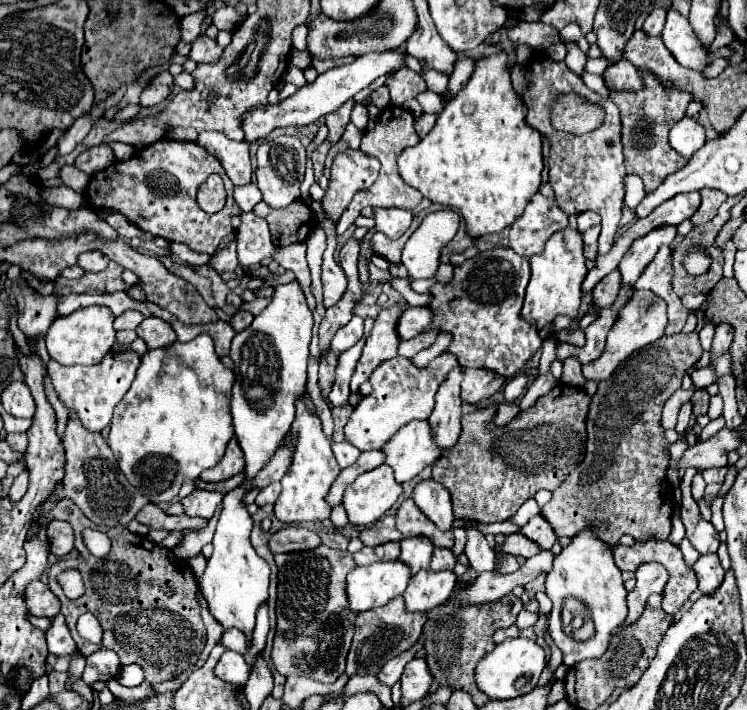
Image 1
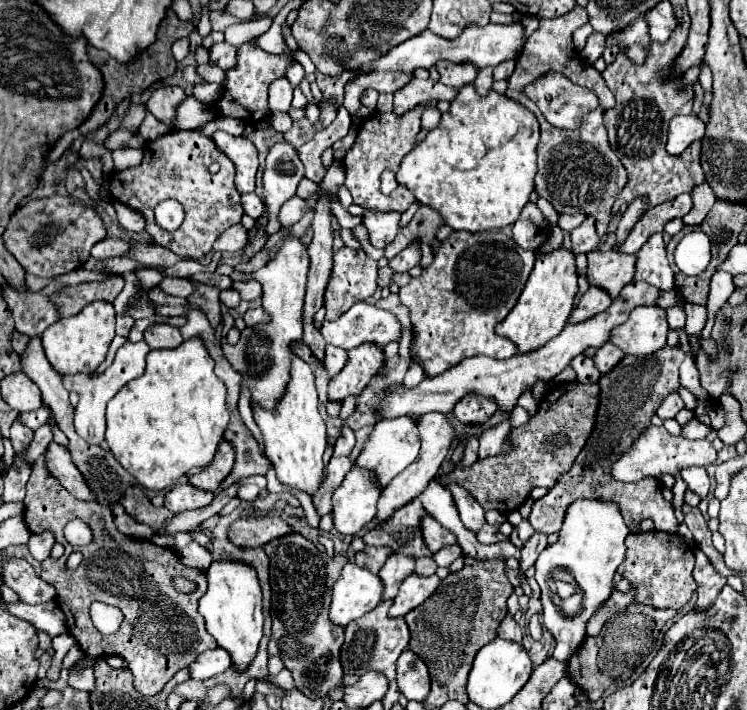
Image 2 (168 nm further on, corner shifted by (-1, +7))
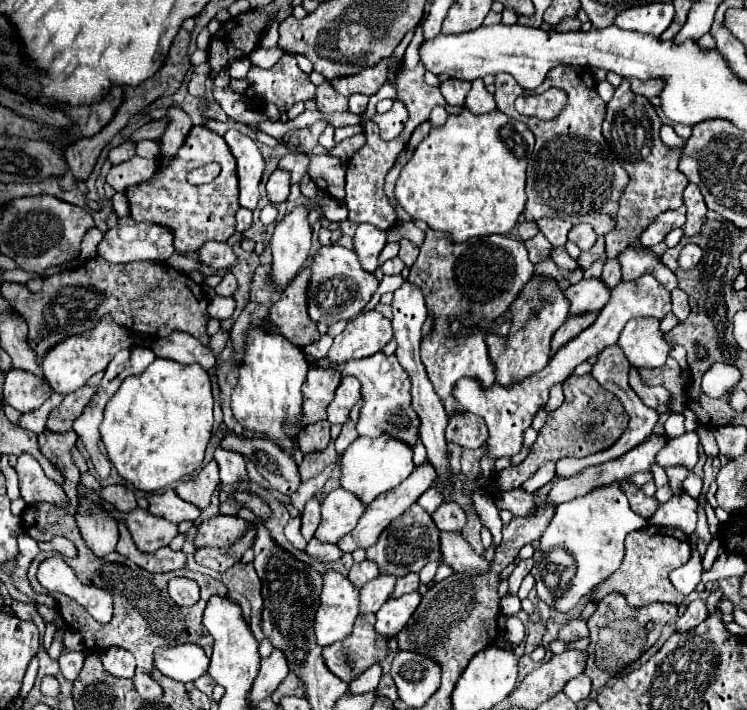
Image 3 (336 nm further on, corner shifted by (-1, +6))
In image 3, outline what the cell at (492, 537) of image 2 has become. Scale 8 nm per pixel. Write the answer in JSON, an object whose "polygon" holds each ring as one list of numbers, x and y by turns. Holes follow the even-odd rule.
{"polygon":[[442,503,432,519,440,531,462,531,462,527,466,525,466,515,458,503]]}

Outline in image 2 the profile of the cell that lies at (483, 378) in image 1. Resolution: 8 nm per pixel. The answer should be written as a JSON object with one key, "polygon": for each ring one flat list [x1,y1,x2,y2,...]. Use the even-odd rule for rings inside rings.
{"polygon":[[464,396,464,400,460,400,454,406,454,414,458,416,458,420,468,422,468,424,478,424,478,422,486,422,488,416,492,416,496,412,496,404,494,400,480,400,480,396]]}

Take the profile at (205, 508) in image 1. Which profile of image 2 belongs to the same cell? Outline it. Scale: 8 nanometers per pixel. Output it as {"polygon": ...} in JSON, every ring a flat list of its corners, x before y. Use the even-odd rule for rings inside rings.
{"polygon":[[182,484,182,486,174,486,164,500,164,506,172,512,186,512,186,510,196,510,196,508,204,508,212,502,214,494,210,490,200,490,194,488,192,484]]}

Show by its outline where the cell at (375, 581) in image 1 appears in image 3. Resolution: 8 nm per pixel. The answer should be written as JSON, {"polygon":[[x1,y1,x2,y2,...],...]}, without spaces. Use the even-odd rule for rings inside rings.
{"polygon":[[328,571,320,593,320,605,314,617,314,635,318,645,328,647,346,635,358,617,358,589,340,573]]}

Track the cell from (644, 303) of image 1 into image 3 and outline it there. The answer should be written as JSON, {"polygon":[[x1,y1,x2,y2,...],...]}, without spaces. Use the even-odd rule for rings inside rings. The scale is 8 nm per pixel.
{"polygon":[[638,317,626,323,618,339,620,349,624,351,630,365,642,367,662,367,674,347,672,341,666,341,660,333,660,323,654,317]]}

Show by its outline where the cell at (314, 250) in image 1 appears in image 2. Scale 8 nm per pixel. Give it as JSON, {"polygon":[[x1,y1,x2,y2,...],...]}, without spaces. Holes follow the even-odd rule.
{"polygon":[[358,302,338,320,324,320,320,334,328,344,344,350,350,350,362,342,386,346,388,342,400,340,402,324,392,312,380,310,368,302]]}

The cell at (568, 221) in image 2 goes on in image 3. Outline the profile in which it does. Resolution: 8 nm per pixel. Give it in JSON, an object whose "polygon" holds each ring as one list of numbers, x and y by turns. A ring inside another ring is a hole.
{"polygon":[[544,217,544,219,538,219,536,223,538,223,538,231,540,231,554,247,562,247,562,245,568,241,566,235,568,235,572,223,562,221,562,219,546,219,546,217]]}

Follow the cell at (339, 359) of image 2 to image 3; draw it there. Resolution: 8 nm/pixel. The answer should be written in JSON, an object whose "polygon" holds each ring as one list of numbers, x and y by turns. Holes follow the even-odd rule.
{"polygon":[[322,335,318,341,314,341,314,343,310,343,310,345,304,345,302,347,302,351,306,353,306,355,310,355,310,357,326,357,326,353,328,353,328,349,330,349,330,345,332,345,332,337,330,335]]}

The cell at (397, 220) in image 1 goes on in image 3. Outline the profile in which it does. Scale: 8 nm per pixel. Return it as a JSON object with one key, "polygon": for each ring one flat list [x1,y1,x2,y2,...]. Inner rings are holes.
{"polygon":[[362,223,358,225,352,243,354,243,354,253,358,255,362,267,366,271,374,271,378,267,378,255,386,245,386,231,380,231,374,225]]}

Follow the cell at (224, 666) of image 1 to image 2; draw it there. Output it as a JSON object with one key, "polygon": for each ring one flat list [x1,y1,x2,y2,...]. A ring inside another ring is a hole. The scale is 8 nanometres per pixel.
{"polygon":[[214,648,202,652,198,660,190,664,190,676,196,680,206,680,226,672,228,668,230,668,230,654,224,648]]}

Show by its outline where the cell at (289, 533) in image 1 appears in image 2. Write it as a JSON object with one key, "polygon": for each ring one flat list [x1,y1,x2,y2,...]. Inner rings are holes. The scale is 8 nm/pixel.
{"polygon":[[278,516,238,520,228,530,228,538,234,544,252,546,252,548,268,544,270,540,276,540,278,536,286,536,286,534,292,534,292,528]]}

